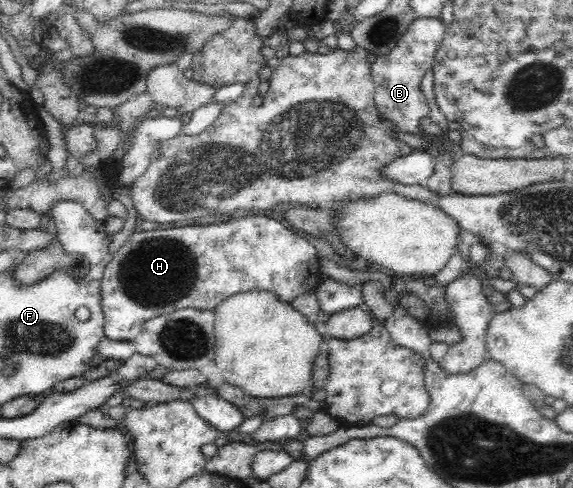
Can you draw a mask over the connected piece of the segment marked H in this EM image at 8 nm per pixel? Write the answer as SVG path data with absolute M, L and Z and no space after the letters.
M253 214L214 224L191 224L132 233L115 252L105 267L101 280L101 307L105 317L105 338L131 341L141 333L143 325L159 315L176 309L192 307L200 311L214 311L223 299L249 291L269 291L279 301L292 302L304 293L313 293L321 279L320 258L312 242L299 236L284 224L261 214Z

